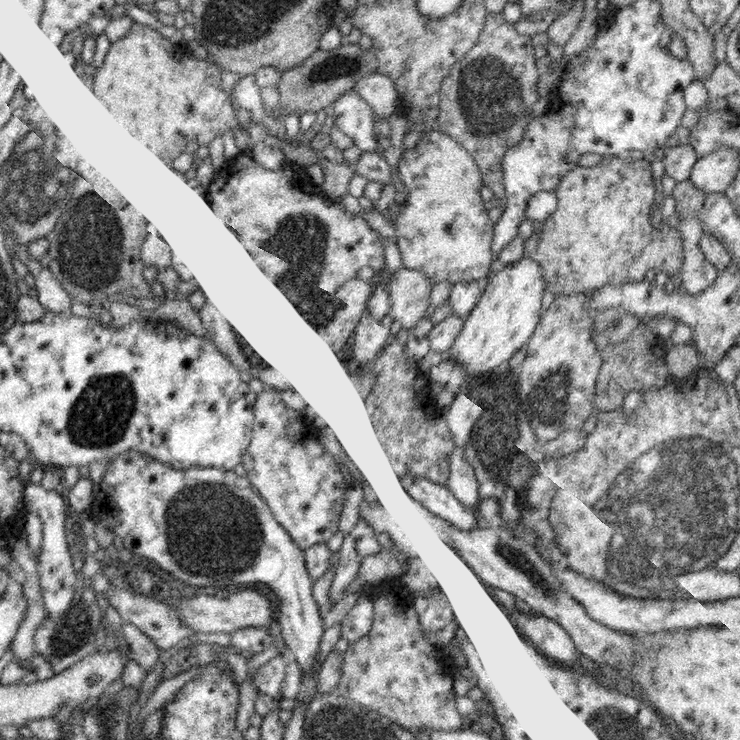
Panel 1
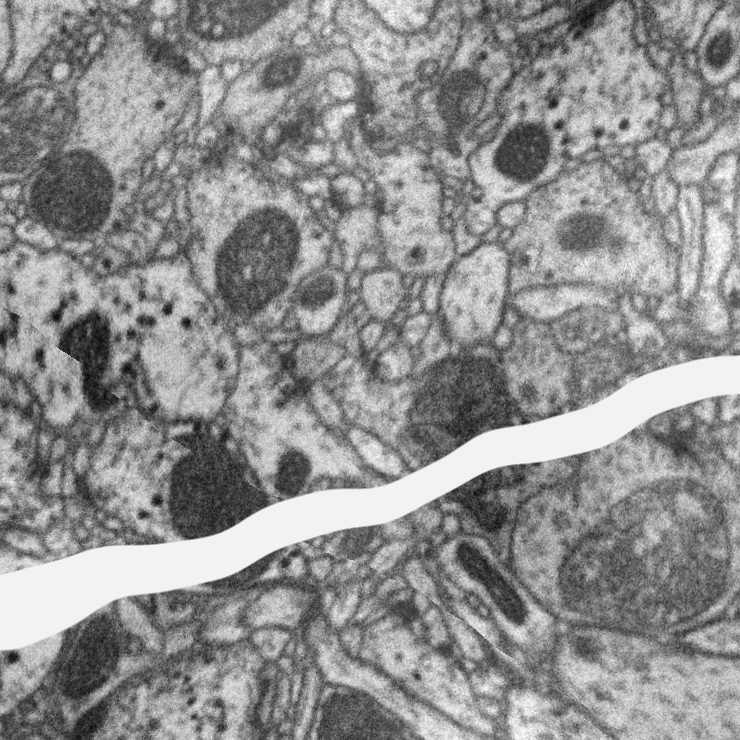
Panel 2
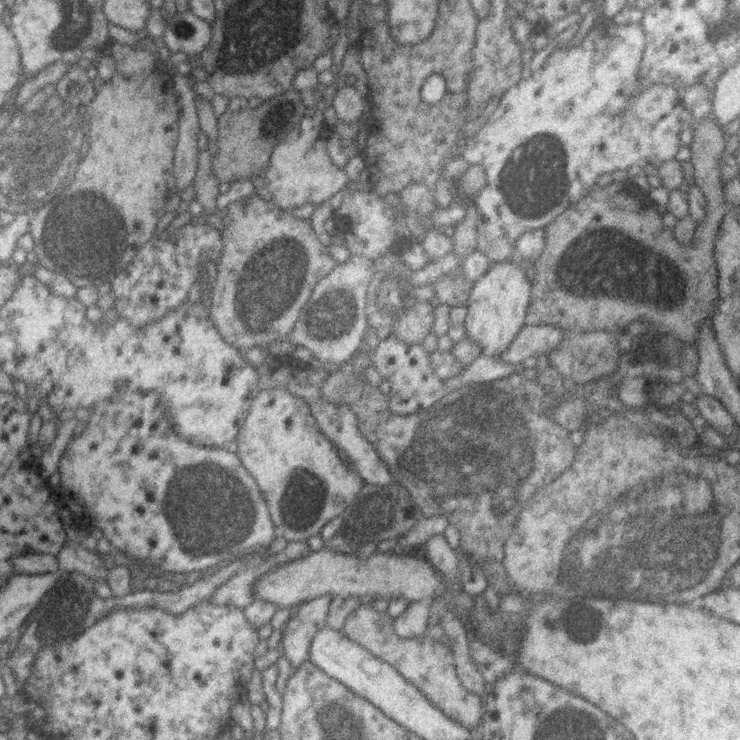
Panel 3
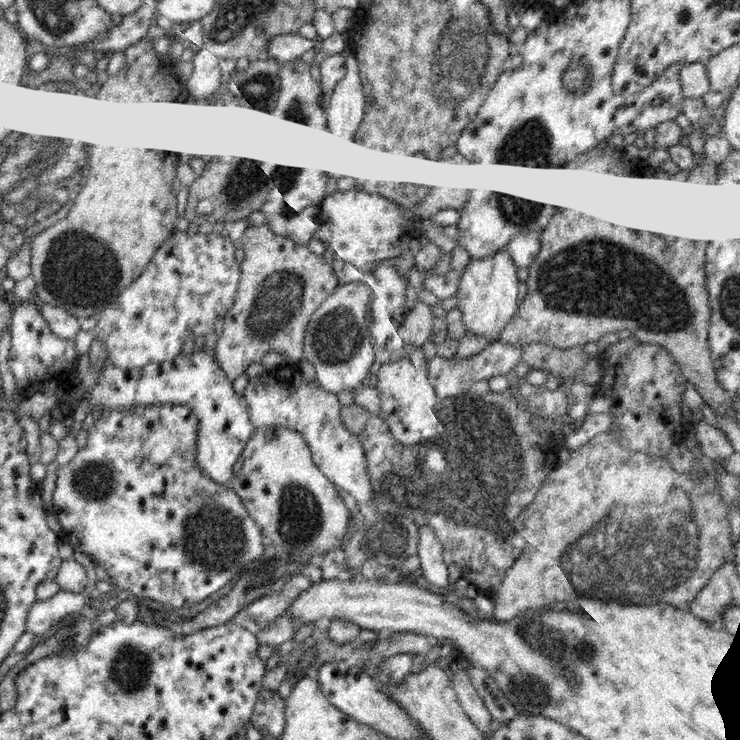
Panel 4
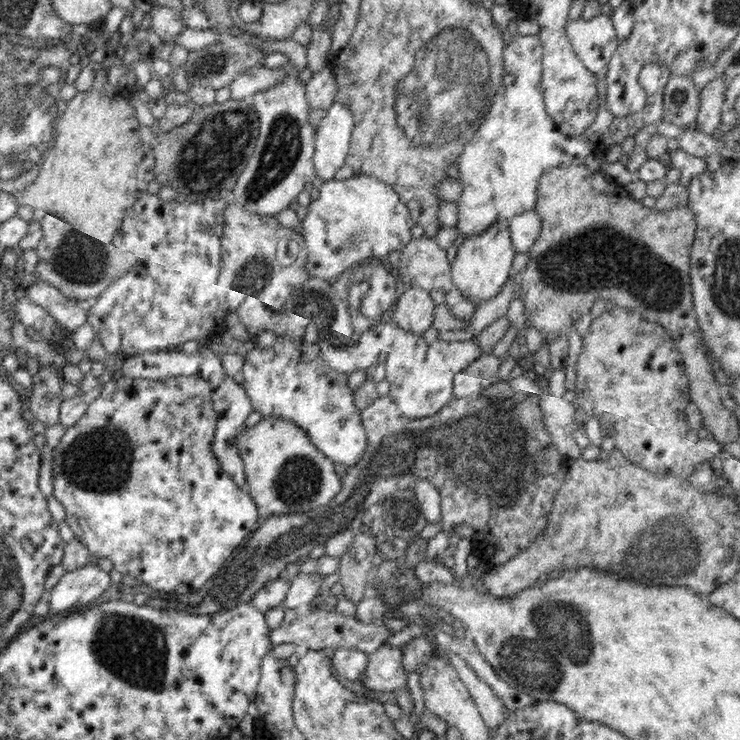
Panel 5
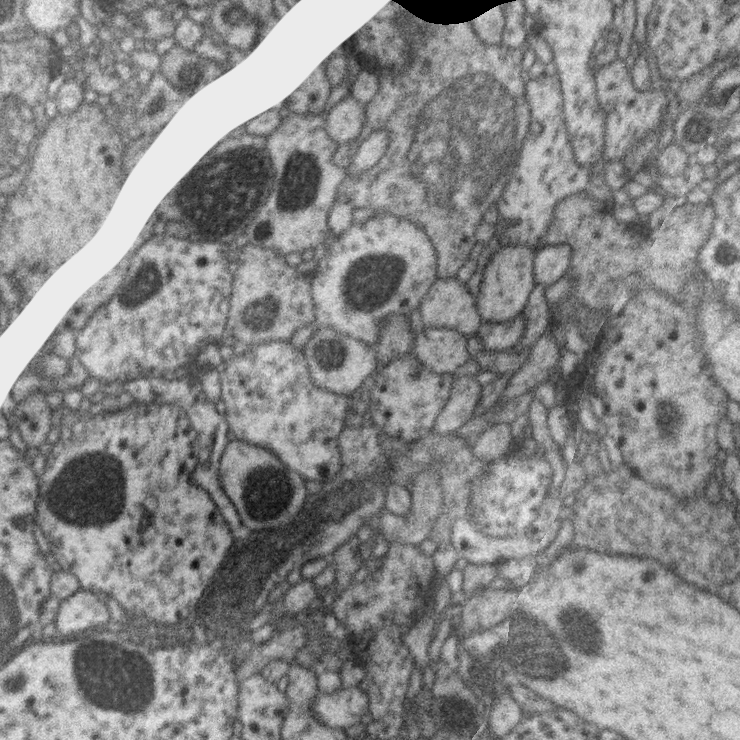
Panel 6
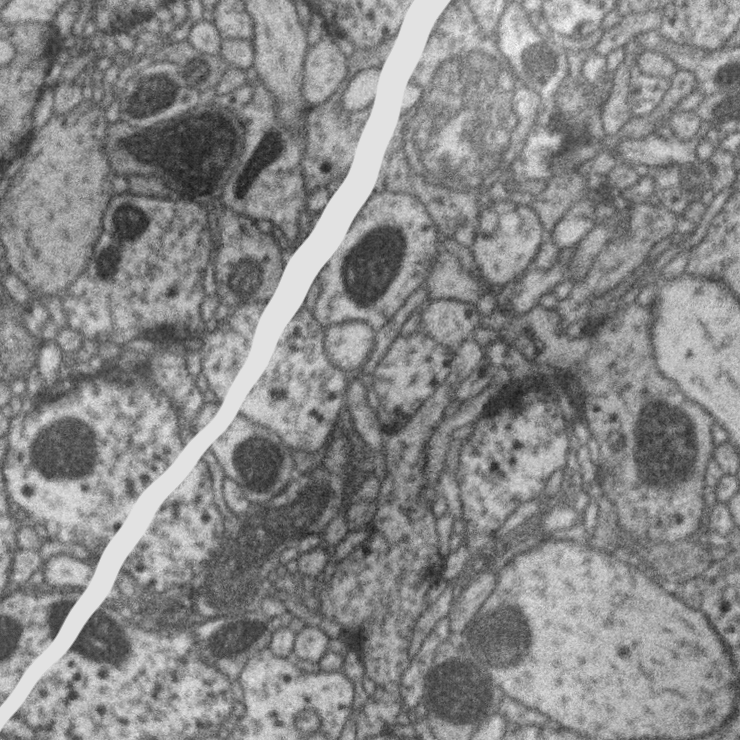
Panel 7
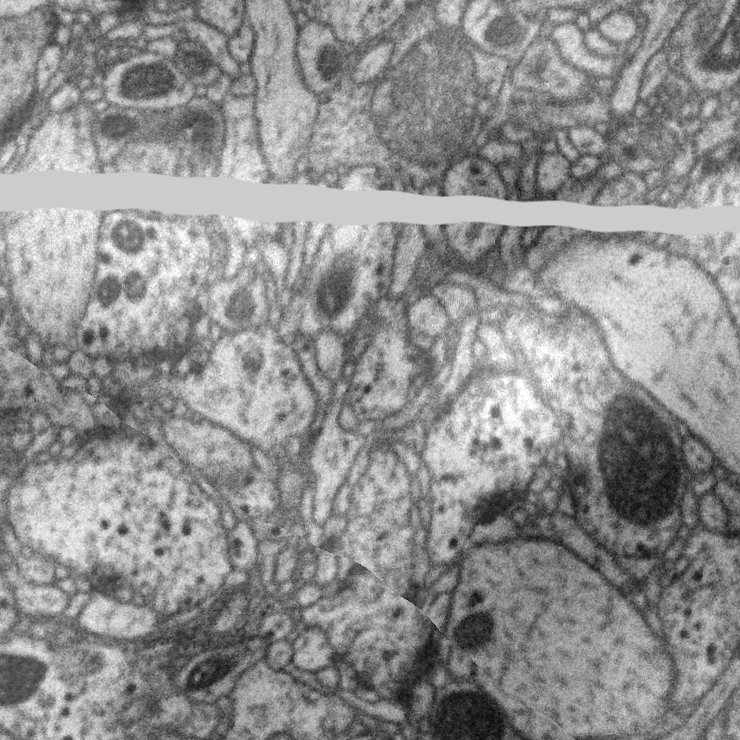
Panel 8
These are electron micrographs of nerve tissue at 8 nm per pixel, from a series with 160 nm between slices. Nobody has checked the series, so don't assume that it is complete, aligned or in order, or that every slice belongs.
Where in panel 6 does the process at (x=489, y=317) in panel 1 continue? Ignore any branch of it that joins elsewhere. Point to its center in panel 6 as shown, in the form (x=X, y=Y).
(x=509, y=279)

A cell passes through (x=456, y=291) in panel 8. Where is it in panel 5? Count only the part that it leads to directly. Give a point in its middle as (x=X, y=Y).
(x=423, y=264)

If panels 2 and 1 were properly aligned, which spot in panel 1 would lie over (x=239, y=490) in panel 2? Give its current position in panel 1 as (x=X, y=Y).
(x=234, y=526)

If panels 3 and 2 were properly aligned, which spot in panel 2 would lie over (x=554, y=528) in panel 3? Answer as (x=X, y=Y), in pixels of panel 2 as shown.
(x=549, y=541)

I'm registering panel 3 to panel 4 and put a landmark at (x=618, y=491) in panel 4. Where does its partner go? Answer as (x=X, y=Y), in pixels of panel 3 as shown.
(x=628, y=488)

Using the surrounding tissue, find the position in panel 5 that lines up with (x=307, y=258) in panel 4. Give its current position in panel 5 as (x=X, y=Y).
(x=285, y=231)

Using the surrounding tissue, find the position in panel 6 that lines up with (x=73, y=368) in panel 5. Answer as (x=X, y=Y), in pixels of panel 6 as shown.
(x=64, y=394)

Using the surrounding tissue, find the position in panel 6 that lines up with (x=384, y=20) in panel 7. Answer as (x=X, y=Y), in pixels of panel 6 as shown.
(x=409, y=66)

